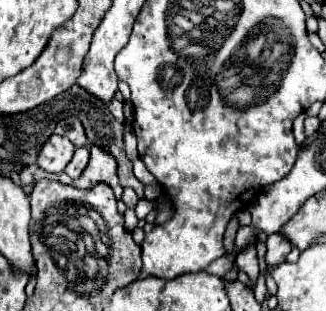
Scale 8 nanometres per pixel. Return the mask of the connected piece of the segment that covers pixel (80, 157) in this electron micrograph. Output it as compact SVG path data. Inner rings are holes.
M80 147L80 149L76 149L76 153L74 153L72 161L70 161L70 163L68 163L68 167L64 169L64 171L68 173L68 177L72 177L72 179L80 177L80 175L82 175L82 171L86 169L86 165L88 165L88 157L90 157L88 147Z

